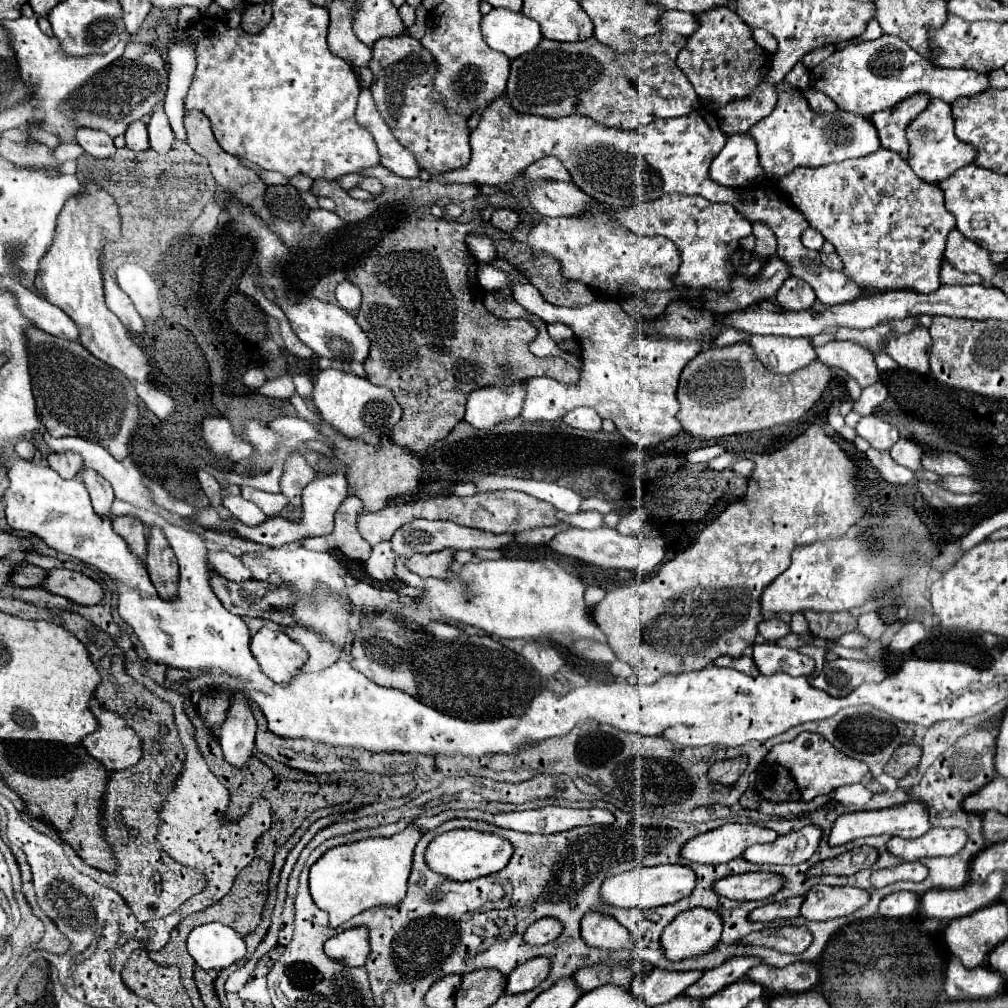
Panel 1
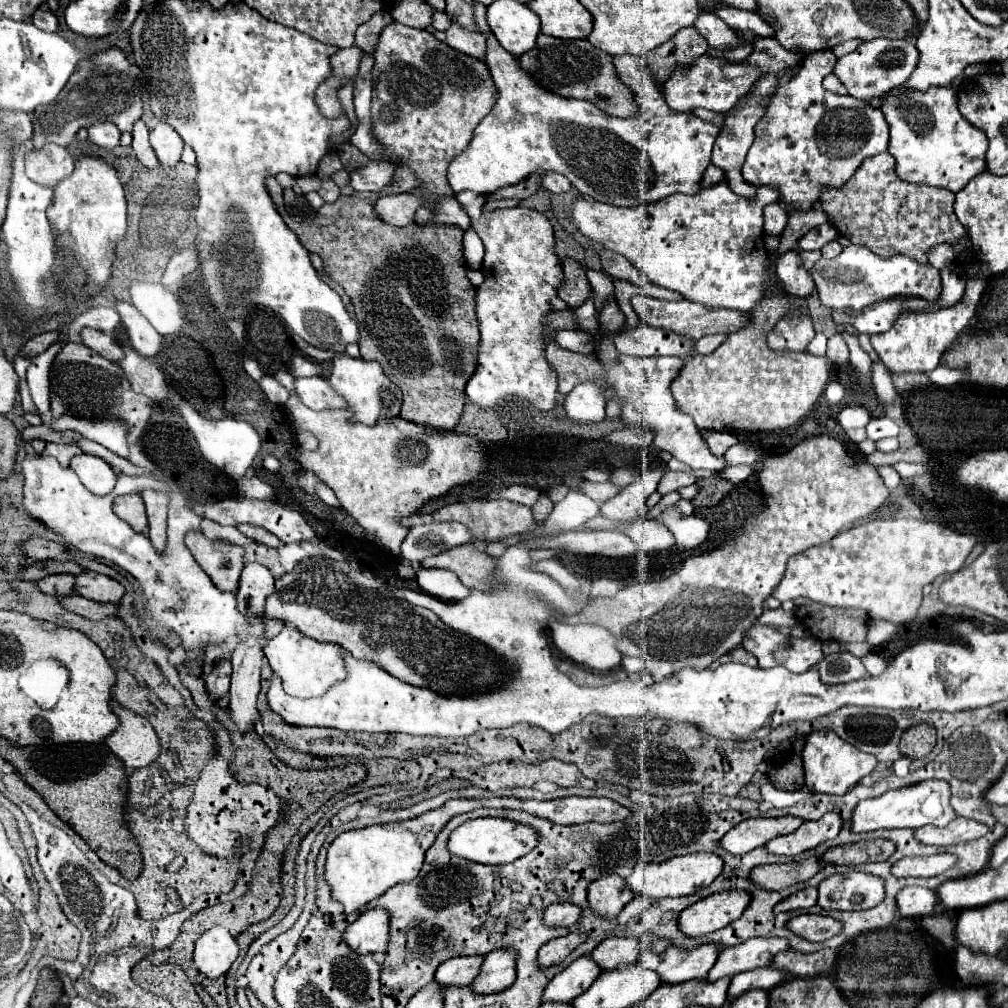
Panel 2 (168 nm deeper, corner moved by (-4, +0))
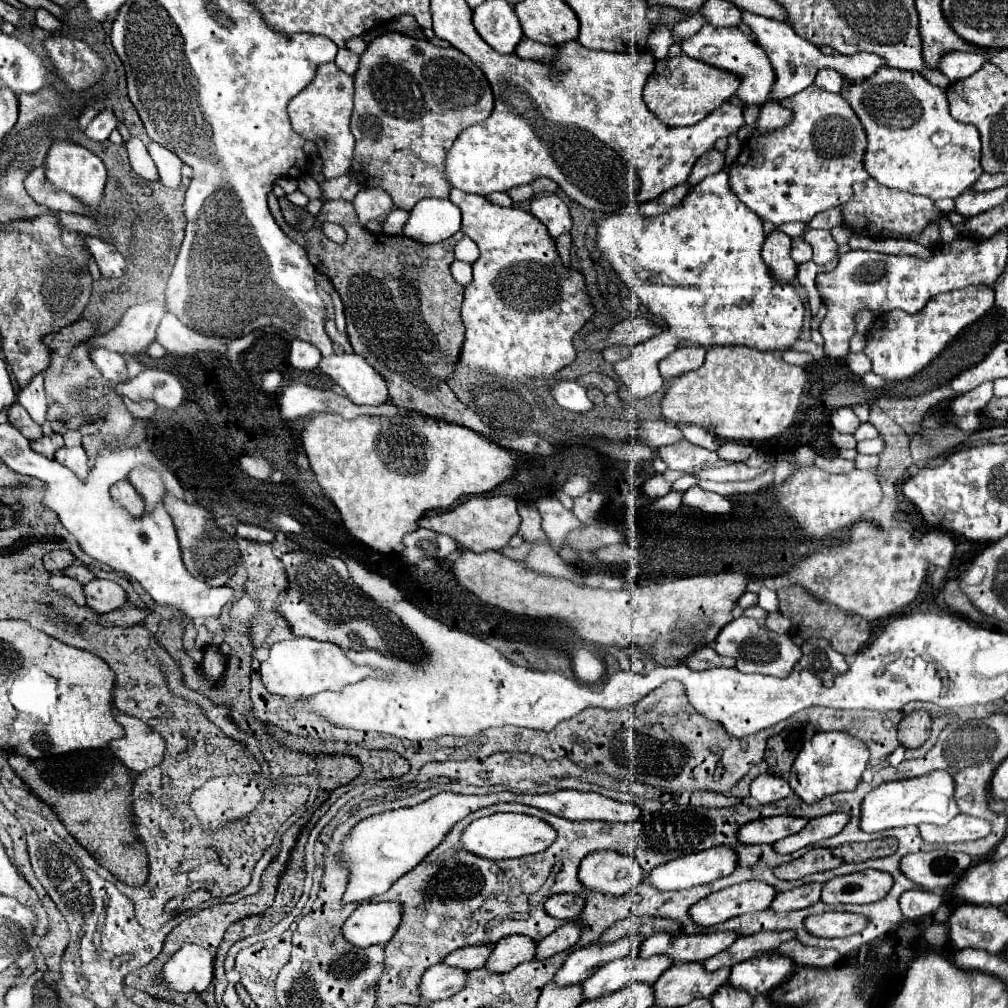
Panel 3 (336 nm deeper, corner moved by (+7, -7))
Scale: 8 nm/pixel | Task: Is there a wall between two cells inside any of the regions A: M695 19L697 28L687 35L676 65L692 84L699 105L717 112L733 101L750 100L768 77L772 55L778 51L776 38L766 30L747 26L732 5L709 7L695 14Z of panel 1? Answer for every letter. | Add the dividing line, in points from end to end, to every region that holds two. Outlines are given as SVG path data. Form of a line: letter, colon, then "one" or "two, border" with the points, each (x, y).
A: two, border (753, 29), (753, 38), (772, 54)

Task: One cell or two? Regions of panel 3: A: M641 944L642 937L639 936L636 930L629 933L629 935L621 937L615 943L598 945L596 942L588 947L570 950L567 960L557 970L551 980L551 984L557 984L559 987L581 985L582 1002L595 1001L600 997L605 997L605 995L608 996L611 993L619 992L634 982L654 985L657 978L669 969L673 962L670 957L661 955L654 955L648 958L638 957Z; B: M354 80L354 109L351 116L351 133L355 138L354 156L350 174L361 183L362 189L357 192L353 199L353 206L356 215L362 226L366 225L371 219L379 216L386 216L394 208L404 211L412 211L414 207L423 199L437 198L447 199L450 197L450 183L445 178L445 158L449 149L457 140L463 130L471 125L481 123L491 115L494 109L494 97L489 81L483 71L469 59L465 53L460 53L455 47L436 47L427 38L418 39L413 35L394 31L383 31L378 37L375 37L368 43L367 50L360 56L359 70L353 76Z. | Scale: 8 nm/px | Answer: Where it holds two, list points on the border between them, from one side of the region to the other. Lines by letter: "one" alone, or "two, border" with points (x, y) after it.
A: two, border (636, 955), (627, 955), (609, 960), (599, 966), (580, 984)
B: two, border (362, 187), (378, 186), (383, 189), (390, 196), (394, 207)

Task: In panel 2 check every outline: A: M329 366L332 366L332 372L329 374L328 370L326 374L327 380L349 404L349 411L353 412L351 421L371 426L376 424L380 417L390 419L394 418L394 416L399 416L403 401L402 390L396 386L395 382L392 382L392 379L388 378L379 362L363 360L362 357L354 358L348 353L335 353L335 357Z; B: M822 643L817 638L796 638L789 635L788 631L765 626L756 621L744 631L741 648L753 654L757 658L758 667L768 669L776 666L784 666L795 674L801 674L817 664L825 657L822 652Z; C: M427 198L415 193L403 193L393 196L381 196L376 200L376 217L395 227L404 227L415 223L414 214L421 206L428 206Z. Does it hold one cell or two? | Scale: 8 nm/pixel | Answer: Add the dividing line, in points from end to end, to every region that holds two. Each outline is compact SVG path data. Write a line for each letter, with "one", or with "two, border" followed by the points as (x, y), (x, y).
A: one
B: one
C: one

